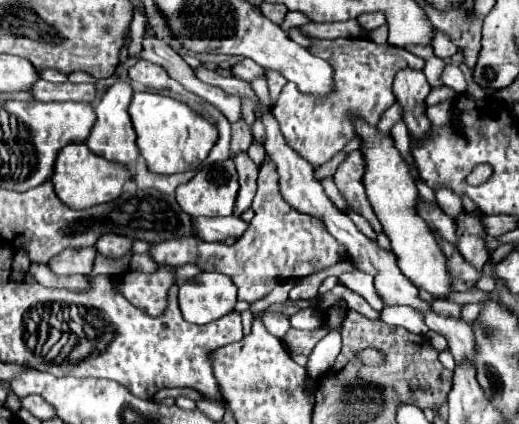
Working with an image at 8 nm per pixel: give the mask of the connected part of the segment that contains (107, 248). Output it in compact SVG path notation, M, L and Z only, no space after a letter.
M104 233L104 237L98 237L96 241L96 249L106 257L122 257L126 253L132 253L132 241L128 237Z

